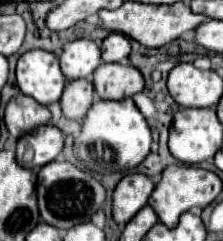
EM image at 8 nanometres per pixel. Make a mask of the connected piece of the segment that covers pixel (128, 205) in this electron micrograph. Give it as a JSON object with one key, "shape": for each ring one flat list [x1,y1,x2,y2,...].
{"shape":[[141,173,125,175,113,191,113,219,117,225,125,225,133,215,147,205,155,183]]}

